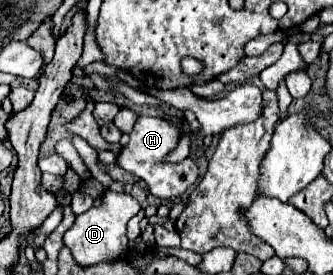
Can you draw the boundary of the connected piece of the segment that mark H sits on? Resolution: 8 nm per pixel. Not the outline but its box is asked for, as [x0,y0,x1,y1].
[118,117,200,199]

